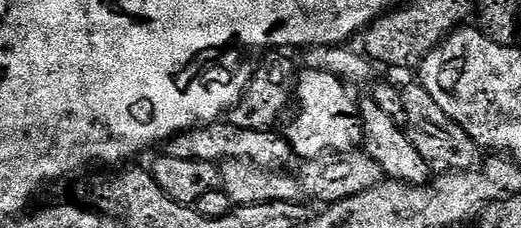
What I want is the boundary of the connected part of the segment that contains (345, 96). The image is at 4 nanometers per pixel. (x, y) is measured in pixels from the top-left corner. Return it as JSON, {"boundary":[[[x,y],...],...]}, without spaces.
{"boundary":[[[303,69],[298,74],[296,87],[296,110],[298,115],[287,124],[284,137],[299,159],[322,158],[326,154],[349,154],[363,145],[362,115],[359,99],[354,99],[353,89],[346,82],[327,72]]]}

